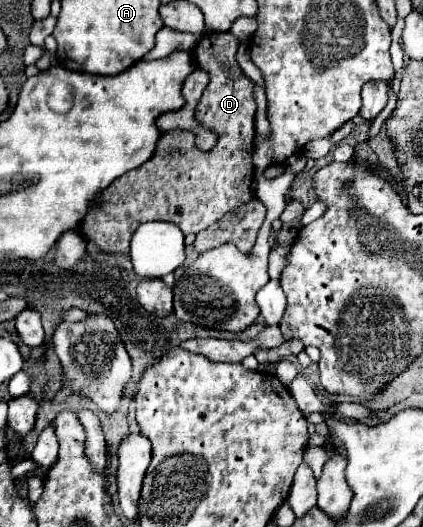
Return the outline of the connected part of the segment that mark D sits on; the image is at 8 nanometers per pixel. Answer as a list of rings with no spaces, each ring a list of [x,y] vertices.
[[[206,32],[192,50],[196,66],[208,72],[210,78],[206,92],[196,106],[194,118],[218,136],[216,146],[208,152],[200,152],[194,146],[192,132],[164,132],[154,156],[140,168],[116,178],[88,208],[80,232],[88,242],[94,242],[100,252],[128,254],[136,228],[150,220],[168,220],[186,236],[196,234],[220,220],[226,212],[254,198],[252,152],[256,136],[256,96],[254,82],[236,62],[238,44],[240,40],[232,32]]]

